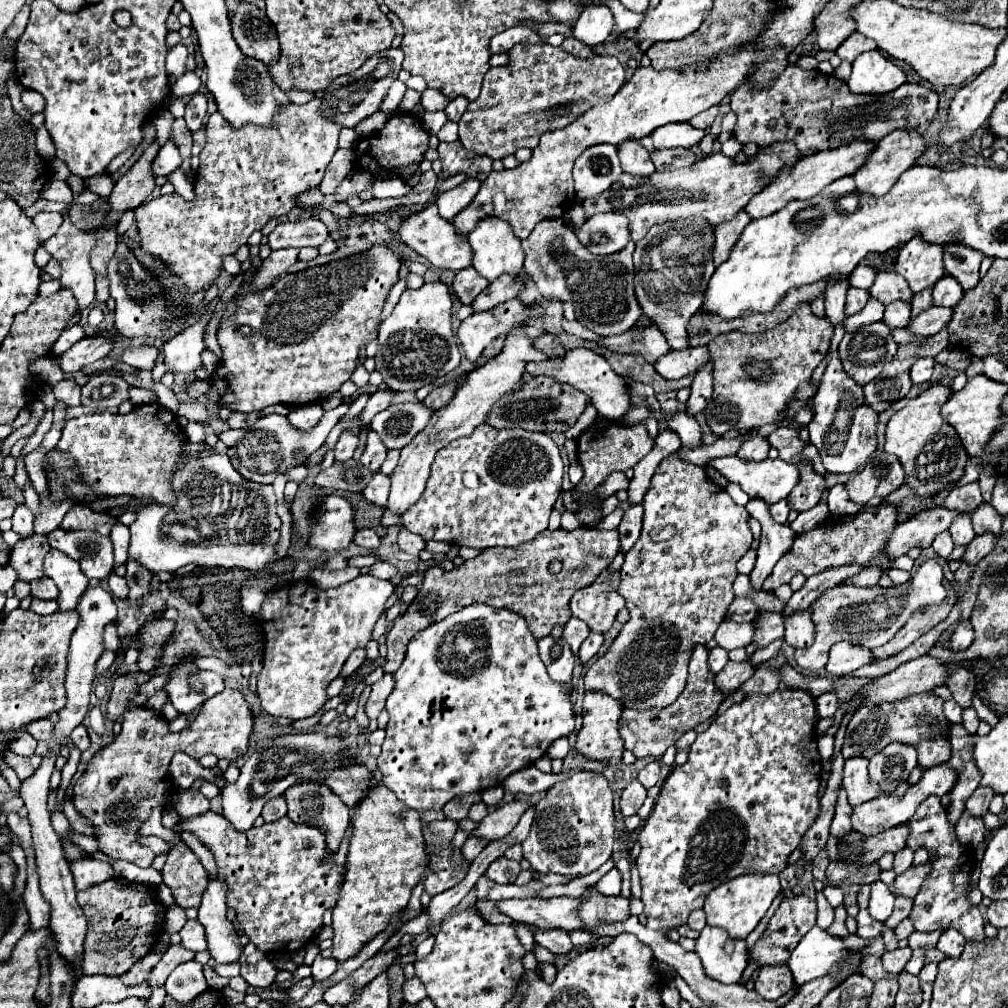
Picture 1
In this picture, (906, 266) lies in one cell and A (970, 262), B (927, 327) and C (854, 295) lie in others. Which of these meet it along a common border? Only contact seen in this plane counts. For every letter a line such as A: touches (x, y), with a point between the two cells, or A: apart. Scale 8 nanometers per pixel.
A: touches (942, 260)
B: apart
C: apart

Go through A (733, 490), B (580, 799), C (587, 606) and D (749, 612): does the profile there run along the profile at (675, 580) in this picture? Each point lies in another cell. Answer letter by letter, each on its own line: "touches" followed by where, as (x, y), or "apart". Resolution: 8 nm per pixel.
A: touches (732, 499)
B: apart
C: touches (619, 592)
D: touches (728, 607)

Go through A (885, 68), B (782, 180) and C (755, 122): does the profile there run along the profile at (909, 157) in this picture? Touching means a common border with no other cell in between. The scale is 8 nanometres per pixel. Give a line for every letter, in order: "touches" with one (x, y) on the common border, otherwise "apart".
A: apart
B: touches (864, 161)
C: touches (899, 128)

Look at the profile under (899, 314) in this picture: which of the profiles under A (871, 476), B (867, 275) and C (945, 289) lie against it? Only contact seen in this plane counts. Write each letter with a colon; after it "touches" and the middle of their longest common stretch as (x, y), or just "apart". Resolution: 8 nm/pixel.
A: apart
B: apart
C: apart

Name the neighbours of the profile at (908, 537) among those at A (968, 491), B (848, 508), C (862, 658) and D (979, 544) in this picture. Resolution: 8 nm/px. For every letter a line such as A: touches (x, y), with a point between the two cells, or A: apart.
A: touches (950, 509)
B: apart
C: apart
D: apart

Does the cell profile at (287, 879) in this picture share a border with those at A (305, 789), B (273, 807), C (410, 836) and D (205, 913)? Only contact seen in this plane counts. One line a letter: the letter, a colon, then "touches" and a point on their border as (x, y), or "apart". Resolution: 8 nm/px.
A: touches (313, 826)
B: touches (276, 819)
C: touches (340, 887)
D: touches (226, 890)

